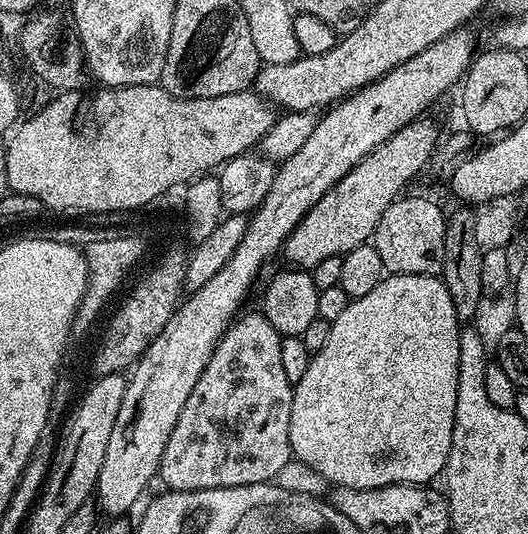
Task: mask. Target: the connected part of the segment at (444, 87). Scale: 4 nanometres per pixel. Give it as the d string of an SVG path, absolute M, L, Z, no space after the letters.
M469 28L451 31L447 36L443 36L443 40L431 44L431 48L423 48L419 56L411 56L411 60L391 68L391 72L387 72L377 82L361 87L349 97L342 98L340 102L331 106L321 117L318 117L315 129L311 132L311 137L304 142L303 148L299 148L295 156L291 156L276 167L270 191L252 212L243 238L235 248L235 252L231 254L231 258L223 264L223 268L220 268L215 276L211 277L211 280L208 280L207 284L190 293L178 305L167 324L163 325L163 330L151 340L149 347L136 360L131 370L133 375L131 373L128 375L123 392L123 404L119 404L119 416L115 416L115 428L111 428L107 452L103 455L103 468L99 468L95 501L104 513L106 510L109 516L128 515L128 510L140 500L141 493L148 488L149 481L158 477L163 460L163 448L167 448L167 440L171 440L171 428L175 428L175 420L179 420L179 412L183 412L183 404L187 404L187 396L191 396L191 388L199 384L199 376L203 376L203 368L207 368L207 360L211 360L217 342L238 317L242 309L240 306L244 304L249 289L256 284L261 269L276 254L278 257L282 253L286 240L299 224L299 220L303 220L303 216L307 216L307 212L311 212L311 208L315 208L315 204L319 204L319 200L327 196L332 186L339 184L339 180L343 180L343 176L347 176L347 172L355 168L355 164L359 164L367 155L375 152L379 144L395 136L399 128L422 117L428 111L425 109L432 102L439 101L453 85L454 89L464 79L465 72L474 57L473 34Z

